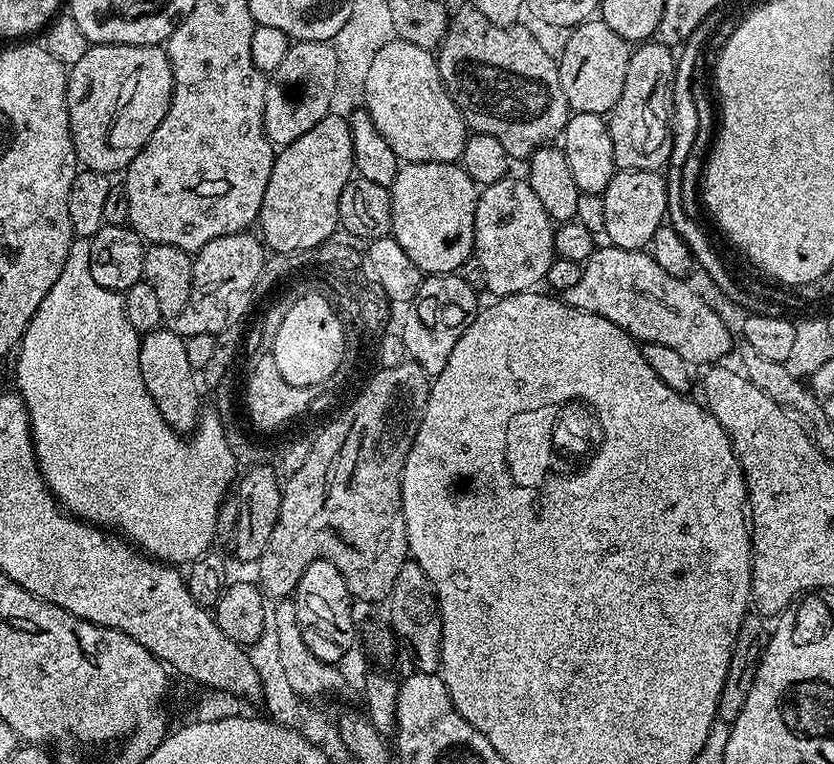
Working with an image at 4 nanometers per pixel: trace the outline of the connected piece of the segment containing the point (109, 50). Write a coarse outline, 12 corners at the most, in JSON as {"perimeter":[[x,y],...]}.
{"perimeter":[[92,44],[67,74],[77,161],[123,173],[170,110],[155,44]]}

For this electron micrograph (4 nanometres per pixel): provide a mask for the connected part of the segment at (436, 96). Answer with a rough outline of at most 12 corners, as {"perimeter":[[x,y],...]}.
{"perimeter":[[391,40],[364,108],[401,162],[459,161],[470,135],[436,56]]}

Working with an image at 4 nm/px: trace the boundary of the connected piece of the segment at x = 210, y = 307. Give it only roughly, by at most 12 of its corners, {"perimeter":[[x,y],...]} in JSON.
{"perimeter":[[248,230],[195,253],[190,302],[172,331],[219,337],[248,296],[265,245]]}

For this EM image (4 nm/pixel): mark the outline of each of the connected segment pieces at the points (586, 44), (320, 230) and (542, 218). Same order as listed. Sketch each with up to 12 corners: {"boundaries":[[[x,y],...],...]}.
{"boundaries":[[[599,18],[558,52],[572,112],[607,114],[632,48]],[[349,117],[276,152],[258,217],[273,253],[338,232]],[[527,179],[477,195],[474,254],[493,297],[544,284],[554,221]]]}

